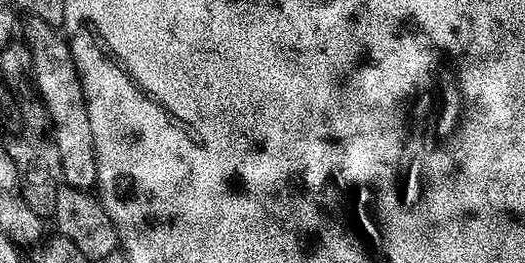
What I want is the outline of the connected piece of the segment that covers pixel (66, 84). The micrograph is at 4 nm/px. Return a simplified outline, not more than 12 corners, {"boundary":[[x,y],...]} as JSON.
{"boundary":[[32,16],[23,41],[64,185],[97,184],[95,136],[64,33]]}

